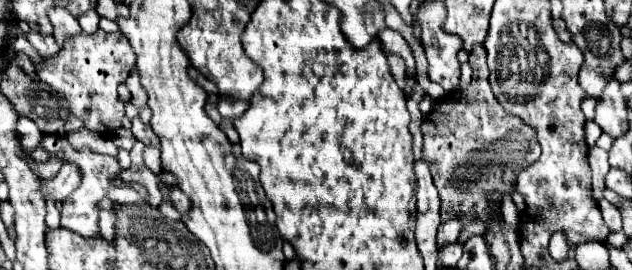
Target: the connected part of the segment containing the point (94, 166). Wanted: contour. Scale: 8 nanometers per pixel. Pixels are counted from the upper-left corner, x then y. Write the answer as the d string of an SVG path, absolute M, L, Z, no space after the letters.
M42 129L40 147L46 149L48 155L54 155L54 157L60 157L62 161L74 163L74 165L80 169L80 175L82 175L80 186L72 192L68 199L66 199L66 203L62 205L62 227L66 227L66 229L70 229L70 231L76 231L76 233L82 235L82 237L98 235L98 202L104 198L104 193L110 189L110 179L112 179L112 175L120 173L120 163L118 163L118 159L116 159L116 157L110 157L110 155L94 153L94 151L90 151L90 149L80 149L80 151L78 151L78 149L70 147L70 143L66 143L64 139L60 139L58 133L44 131L44 129Z

